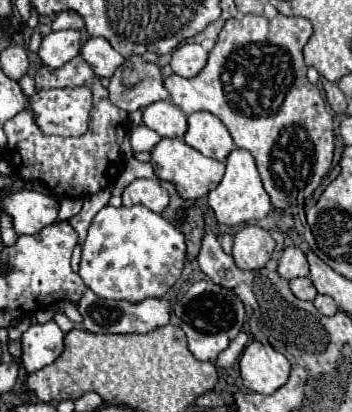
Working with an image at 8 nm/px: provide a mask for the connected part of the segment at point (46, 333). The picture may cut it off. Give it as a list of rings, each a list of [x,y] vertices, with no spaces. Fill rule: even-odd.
[[[55,321],[45,325],[31,325],[23,337],[23,365],[29,367],[29,373],[43,369],[45,365],[53,363],[63,353],[63,331],[57,327]]]

